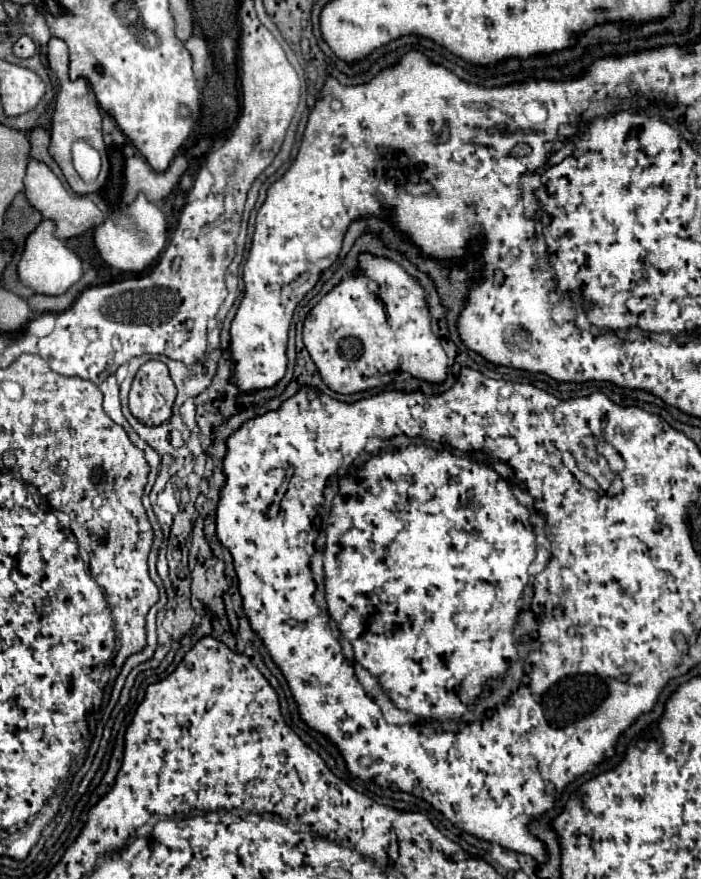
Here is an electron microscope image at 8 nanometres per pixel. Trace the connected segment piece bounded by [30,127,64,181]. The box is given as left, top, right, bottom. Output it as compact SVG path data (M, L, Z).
M36 127L36 129L30 131L30 143L32 143L30 157L36 159L36 161L42 161L42 163L46 163L46 165L50 165L50 169L52 169L52 171L54 171L54 173L64 181L64 177L62 177L62 173L60 173L56 161L54 161L54 159L50 157L50 153L48 153L50 133L48 133L46 129L42 129L42 127Z

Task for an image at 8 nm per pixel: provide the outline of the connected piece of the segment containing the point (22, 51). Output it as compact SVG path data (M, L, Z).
M20 35L20 39L12 45L12 51L20 59L30 59L34 55L34 51L36 51L36 45L28 35Z

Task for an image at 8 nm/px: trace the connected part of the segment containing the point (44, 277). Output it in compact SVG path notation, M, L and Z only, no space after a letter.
M42 221L38 225L38 229L28 235L26 247L24 247L24 253L22 253L22 259L18 263L18 277L20 277L20 281L26 287L32 287L40 295L64 295L74 283L78 283L78 279L82 277L82 273L84 273L82 271L82 261L70 251L70 248L64 241L54 237L54 223L52 221Z

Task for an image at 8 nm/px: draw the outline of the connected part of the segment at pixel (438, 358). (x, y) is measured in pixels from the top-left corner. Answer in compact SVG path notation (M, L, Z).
M360 255L358 271L336 285L320 303L312 309L304 323L304 345L316 363L322 381L340 395L368 391L394 381L398 371L406 371L412 377L426 383L444 383L448 377L448 357L438 343L438 337L430 329L428 307L422 287L394 261L384 257Z

